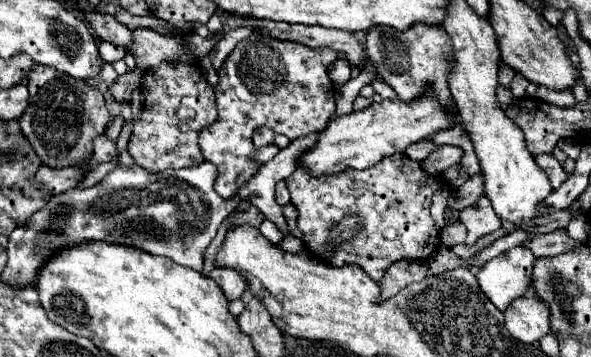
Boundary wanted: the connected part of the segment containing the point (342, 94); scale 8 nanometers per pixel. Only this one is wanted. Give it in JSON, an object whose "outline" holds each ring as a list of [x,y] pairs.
{"outline":[[[363,70],[357,78],[351,78],[347,84],[343,84],[337,94],[339,94],[339,114],[349,114],[353,112],[353,100],[357,98],[359,90],[365,86],[365,82],[375,80],[375,74]]]}

